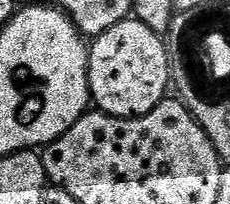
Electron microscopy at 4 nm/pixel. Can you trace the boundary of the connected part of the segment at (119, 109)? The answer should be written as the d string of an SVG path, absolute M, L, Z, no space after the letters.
M128 19L109 27L89 45L89 87L94 108L111 117L144 117L160 105L168 96L167 85L172 84L171 54L168 42L160 34L153 32L145 23Z

